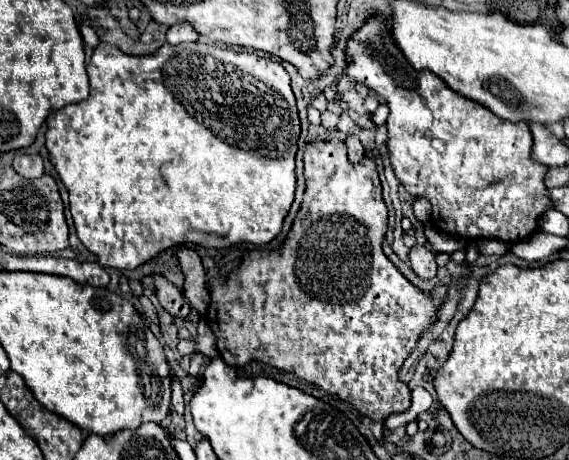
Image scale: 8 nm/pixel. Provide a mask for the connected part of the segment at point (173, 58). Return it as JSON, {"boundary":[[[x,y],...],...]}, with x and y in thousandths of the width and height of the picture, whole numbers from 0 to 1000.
{"boundary":[[[178,91],[163,126],[153,143],[160,200],[156,213],[139,226],[121,226],[83,257],[83,326],[90,335],[90,352],[104,374],[107,391],[121,413],[121,452],[128,465],[128,483],[135,496],[139,522],[174,561],[178,578],[202,587],[237,587],[241,578],[262,570],[276,552],[322,530],[346,530],[360,539],[399,539],[413,530],[473,530],[490,513],[497,496],[497,478],[518,430],[518,335],[522,304],[529,291],[525,243],[518,230],[518,209],[508,187],[508,161],[501,148],[462,122],[448,122],[438,113],[413,113],[402,104],[385,104],[364,91],[322,91],[311,100],[286,96],[272,117],[262,122],[227,122],[209,104]]]}

